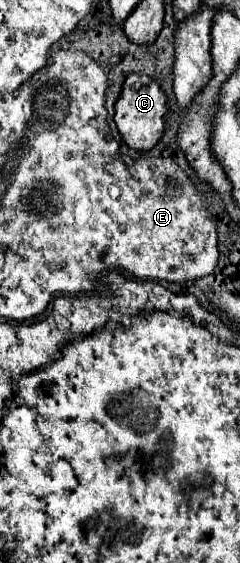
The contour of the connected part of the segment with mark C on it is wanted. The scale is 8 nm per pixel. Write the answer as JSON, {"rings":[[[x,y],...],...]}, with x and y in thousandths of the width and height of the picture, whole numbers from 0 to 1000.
{"rings":[[[533,131],[508,153],[508,167],[483,178],[483,206],[475,217],[492,224],[492,234],[508,238],[517,252],[558,263],[558,266],[633,266],[683,242],[683,206],[692,206],[700,192],[692,192],[692,163],[675,160],[675,153],[642,142],[642,139],[608,139],[608,131]]]}

